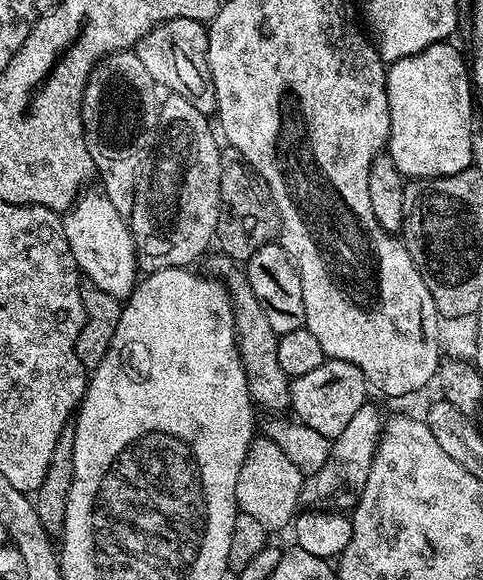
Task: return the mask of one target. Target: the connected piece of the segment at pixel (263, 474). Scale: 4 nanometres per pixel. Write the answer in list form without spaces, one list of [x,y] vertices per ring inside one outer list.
[[[264,436],[254,437],[235,484],[237,509],[240,513],[259,520],[265,530],[276,532],[294,521],[299,510],[302,483],[301,470],[295,468],[291,460],[287,460],[287,455],[279,449],[279,444]]]

